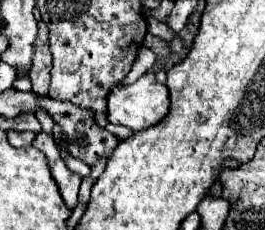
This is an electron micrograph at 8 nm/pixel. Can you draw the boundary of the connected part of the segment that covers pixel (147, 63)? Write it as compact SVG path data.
M146 46L140 48L138 58L136 58L136 62L134 62L134 66L132 66L132 70L130 70L130 74L128 74L120 84L126 86L126 84L130 84L130 82L136 82L142 74L146 74L148 70L152 70L154 64L156 64L156 56L154 56L154 52L152 52L150 48L146 48Z

